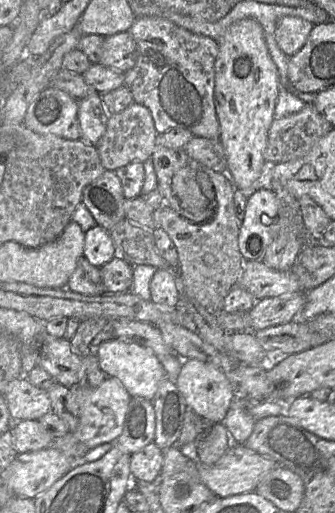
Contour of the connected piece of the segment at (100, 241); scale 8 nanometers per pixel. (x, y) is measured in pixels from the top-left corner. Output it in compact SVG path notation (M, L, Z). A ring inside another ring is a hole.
M96 225L85 233L84 256L92 265L100 268L116 255L118 251L109 231Z

